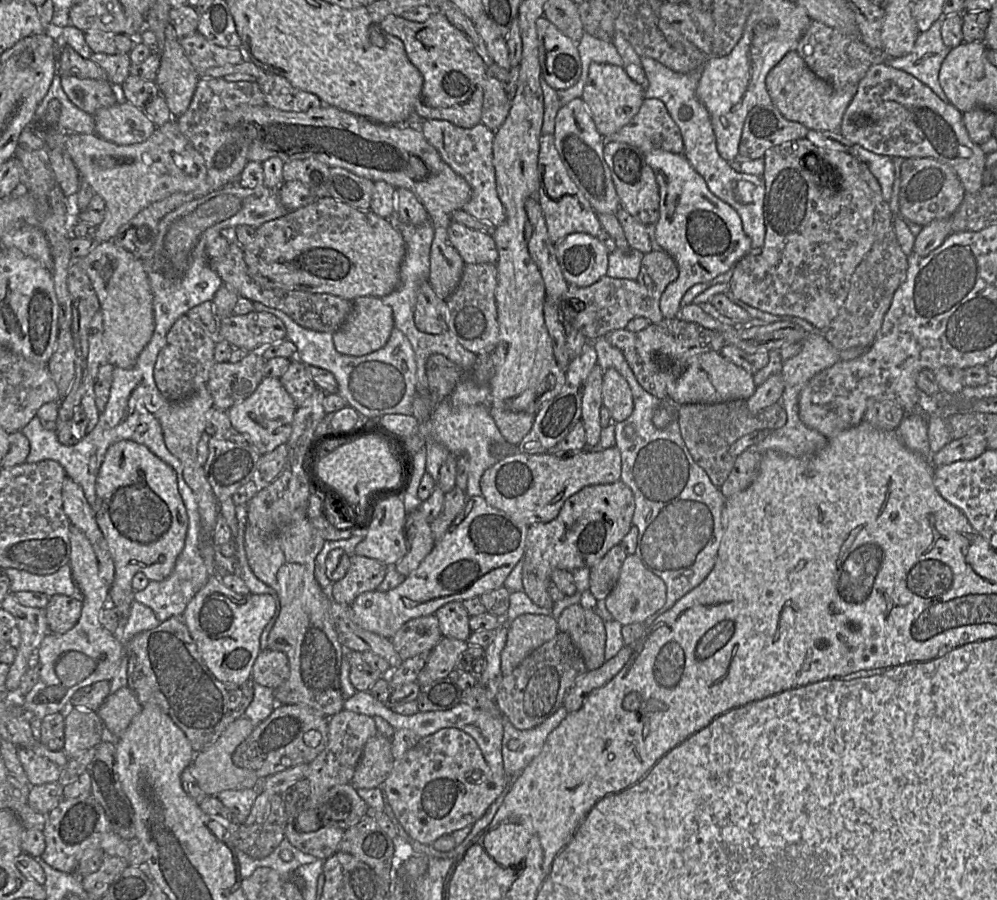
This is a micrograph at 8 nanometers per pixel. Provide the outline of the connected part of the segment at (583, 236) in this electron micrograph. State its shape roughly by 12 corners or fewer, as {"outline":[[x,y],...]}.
{"outline":[[587,233],[556,244],[569,285],[606,276],[609,251]]}

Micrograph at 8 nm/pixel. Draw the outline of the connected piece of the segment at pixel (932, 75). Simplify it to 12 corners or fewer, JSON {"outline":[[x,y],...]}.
{"outline":[[943,17],[920,32],[910,53],[888,59],[949,102],[939,82],[951,51]]}

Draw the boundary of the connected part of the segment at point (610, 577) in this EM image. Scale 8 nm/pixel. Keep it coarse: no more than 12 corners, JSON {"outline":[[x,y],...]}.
{"outline":[[616,545],[590,568],[589,591],[604,601],[626,556]]}

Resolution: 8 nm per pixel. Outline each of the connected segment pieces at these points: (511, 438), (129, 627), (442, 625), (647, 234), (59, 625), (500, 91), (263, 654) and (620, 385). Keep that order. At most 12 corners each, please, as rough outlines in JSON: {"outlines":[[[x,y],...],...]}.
{"outlines":[[[486,404],[506,441],[518,447],[535,415]],[[133,601],[113,635],[125,645],[160,623],[151,608]],[[451,601],[434,615],[443,637],[466,641],[472,633],[462,601]],[[623,208],[615,216],[631,249],[642,253],[660,249],[652,226]],[[53,595],[44,608],[50,633],[78,622],[83,602]],[[487,77],[481,124],[497,131],[511,98],[501,82]],[[264,648],[252,681],[273,690],[289,676],[282,651]],[[614,368],[604,370],[603,406],[615,423],[634,410],[626,379]]]}

